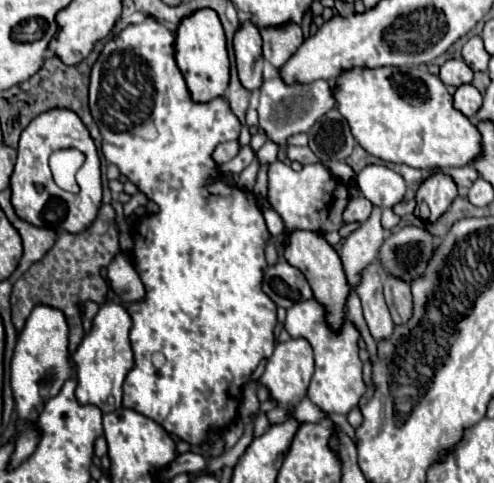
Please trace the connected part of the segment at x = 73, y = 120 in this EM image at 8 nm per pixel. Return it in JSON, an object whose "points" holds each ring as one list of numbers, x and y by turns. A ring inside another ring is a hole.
{"points":[[48,110,36,116,20,134,18,144,18,160,12,174,12,204,16,214,34,226,48,226,48,228,64,228,66,232,80,232,92,224,96,218,96,210,102,205,101,163,94,140,90,138,86,126,72,110],[60,148,78,148,86,154,86,162,80,168,80,192,70,194,60,190,48,168,48,156],[34,184,44,184,44,192,38,194]]}

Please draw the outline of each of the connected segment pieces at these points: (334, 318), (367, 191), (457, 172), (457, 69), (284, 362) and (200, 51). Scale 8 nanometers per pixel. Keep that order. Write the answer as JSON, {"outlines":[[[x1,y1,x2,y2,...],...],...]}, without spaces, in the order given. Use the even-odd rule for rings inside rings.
{"outlines":[[[296,230,290,232,290,238,286,242,286,250,284,250,284,260,290,262,292,266,296,266,310,282,312,290,314,290,314,298,318,300,318,304,324,308,324,318,326,324,330,326,330,330,338,332,344,324,344,316,346,316,346,298,350,294,350,284,346,280,344,274,344,266,342,260,338,256,338,252,324,240,322,234,316,232,308,232,308,230]],[[366,166,356,176,356,184,362,196,366,196,372,204,380,208,392,208,406,194,404,178,386,166]],[[462,166,462,168,446,168,444,174,448,174,460,192,468,190,468,186,472,186,472,182,478,178,478,172,474,166]],[[446,60,440,66,440,80,450,86,462,86,472,82,472,70,464,60]],[[290,338,286,342,276,344,274,354,268,360,260,382,270,390,272,400,276,400,282,406,296,406,306,396,312,374,314,374,312,346,308,344,306,338]],[[202,8,192,12,190,16,182,18,176,28,176,40,174,40,174,56,180,72,184,74,184,80,188,84,188,90,196,102,210,102,216,96,222,96,228,88,228,52,226,52,226,38,220,24,220,18,214,10]]]}

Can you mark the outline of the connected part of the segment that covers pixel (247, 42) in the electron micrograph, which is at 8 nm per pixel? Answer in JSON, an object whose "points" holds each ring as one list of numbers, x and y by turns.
{"points":[[250,22,240,24,240,28,234,34,234,54,236,54,238,76,244,88,250,88,250,90,260,88,262,64,264,64,262,36,254,24]]}

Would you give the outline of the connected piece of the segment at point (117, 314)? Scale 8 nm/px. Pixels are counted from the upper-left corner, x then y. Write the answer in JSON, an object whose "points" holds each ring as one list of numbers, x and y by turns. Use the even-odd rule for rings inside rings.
{"points":[[104,302,98,310,98,314,92,320,90,334,82,340,74,354,74,366,76,366,76,400,78,404,92,404,102,410,102,414,108,414,112,410,118,410,122,406,122,384,132,368,132,346,130,346,130,328,132,320,128,318,128,312,124,304,120,302]]}

